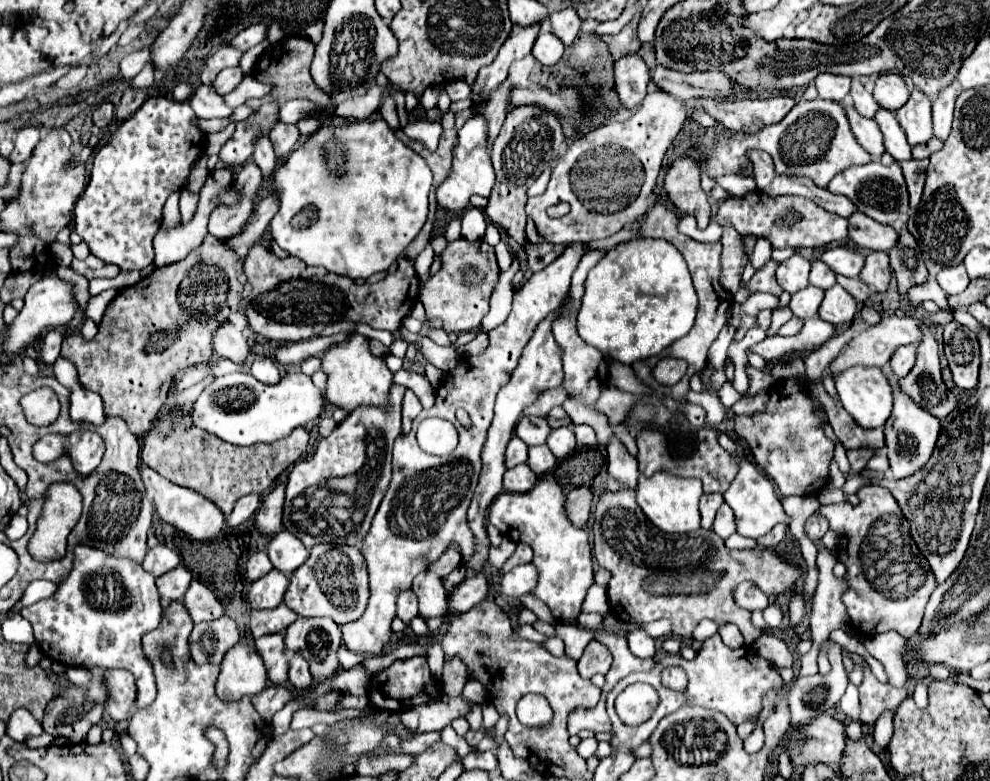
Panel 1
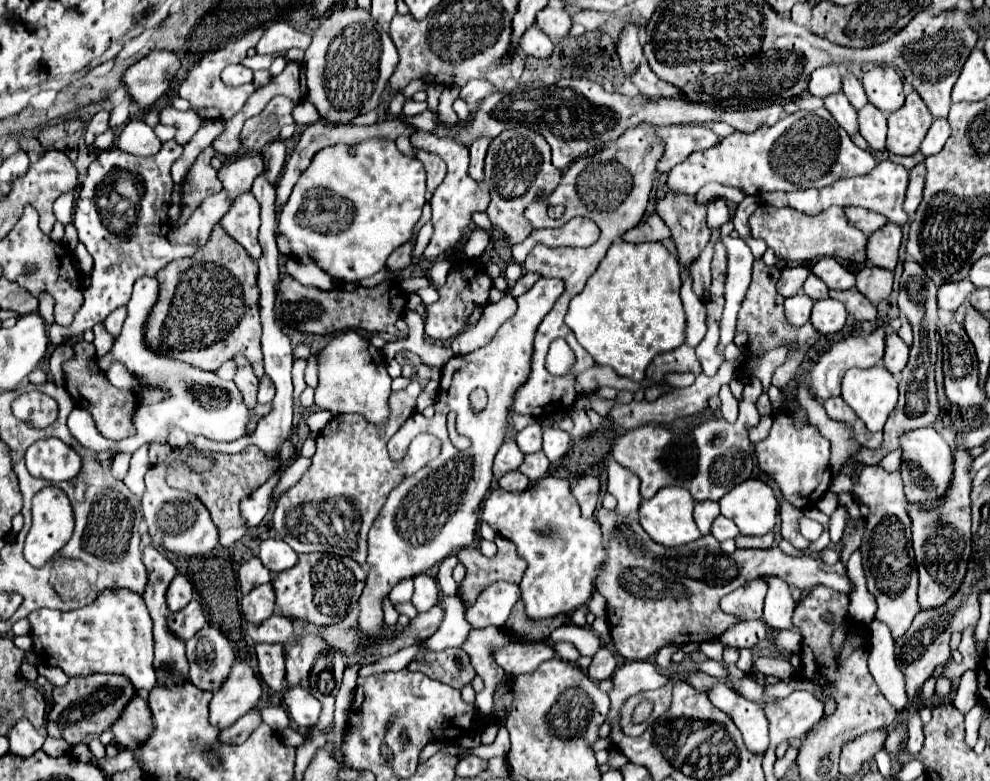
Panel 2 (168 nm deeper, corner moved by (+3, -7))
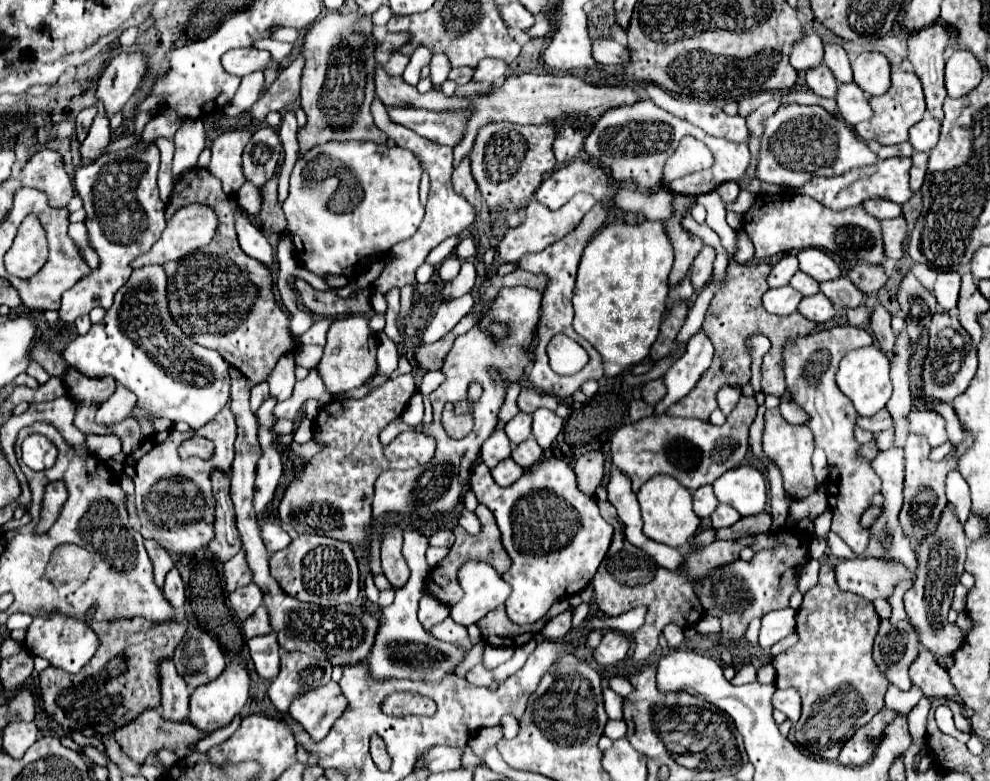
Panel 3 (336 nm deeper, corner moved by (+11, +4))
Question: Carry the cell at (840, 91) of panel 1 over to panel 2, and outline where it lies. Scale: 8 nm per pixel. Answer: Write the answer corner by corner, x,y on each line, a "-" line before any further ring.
822,66
820,70
814,70
810,74
808,92
818,98
826,98
830,94
840,92
840,86
842,86
842,76
838,66

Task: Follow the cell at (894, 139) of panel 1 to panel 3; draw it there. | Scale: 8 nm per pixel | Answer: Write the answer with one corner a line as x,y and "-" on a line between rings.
856,83
840,85
838,95
836,95
836,103
840,107
842,117
850,125
858,125
858,123
870,121
874,117
874,111
872,111
872,107
868,103
866,93

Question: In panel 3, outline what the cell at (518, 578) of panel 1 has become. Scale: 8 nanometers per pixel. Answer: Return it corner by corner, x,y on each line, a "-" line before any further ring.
468,561
460,567
458,581
464,589
464,597
452,605
450,617
464,627
478,623
488,611
504,605
512,591
502,575
482,561

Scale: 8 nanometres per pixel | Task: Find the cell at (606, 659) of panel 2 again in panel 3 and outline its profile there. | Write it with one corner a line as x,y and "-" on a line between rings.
608,631
604,633
600,645
594,649
594,661
604,667
616,665
626,657
628,649
630,649
630,641
626,635
622,635
620,631

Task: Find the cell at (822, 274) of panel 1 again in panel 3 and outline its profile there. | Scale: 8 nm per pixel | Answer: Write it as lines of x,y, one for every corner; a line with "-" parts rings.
798,271
798,273
790,279
790,285
792,285
794,289
798,289
802,295
814,295
814,293
818,291
818,281
812,279
810,275
802,273
802,271

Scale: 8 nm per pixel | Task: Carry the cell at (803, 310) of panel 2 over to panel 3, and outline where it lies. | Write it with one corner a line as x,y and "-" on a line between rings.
778,287
778,289
768,289
764,293
764,309
774,315
792,315
798,309
802,295
794,287

